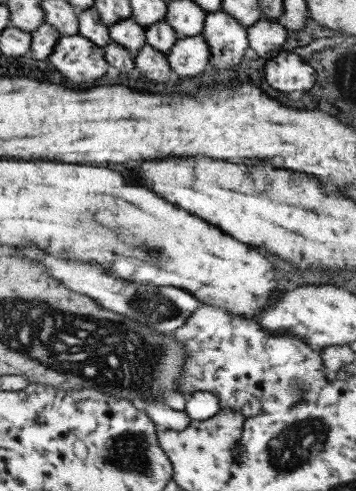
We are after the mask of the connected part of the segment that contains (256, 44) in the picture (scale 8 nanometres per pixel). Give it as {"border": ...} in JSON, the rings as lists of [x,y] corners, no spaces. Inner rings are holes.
{"border":[[[261,17],[254,25],[246,27],[246,35],[256,60],[260,62],[262,59],[264,63],[266,57],[269,58],[279,51],[287,32],[277,21]]]}

